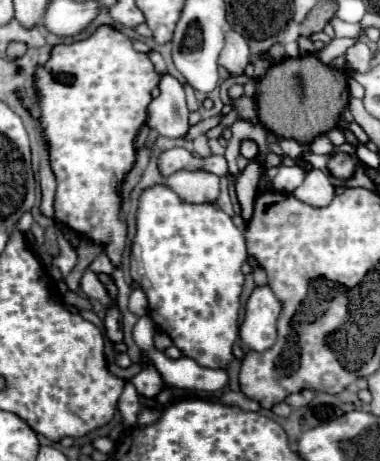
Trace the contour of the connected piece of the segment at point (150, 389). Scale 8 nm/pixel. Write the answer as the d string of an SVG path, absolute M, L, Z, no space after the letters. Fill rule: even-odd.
M148 365L148 367L144 367L136 377L132 377L130 379L130 383L136 387L136 391L138 391L138 395L142 395L142 397L156 397L158 395L158 391L162 389L162 385L164 385L164 381L162 381L162 377L160 377L160 373L152 367L152 365Z

